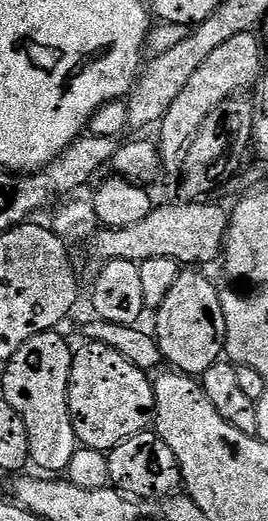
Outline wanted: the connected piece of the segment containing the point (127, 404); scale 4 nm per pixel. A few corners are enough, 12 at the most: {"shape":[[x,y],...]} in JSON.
{"shape":[[116,348],[74,350],[70,412],[107,452],[151,429],[151,375]]}

